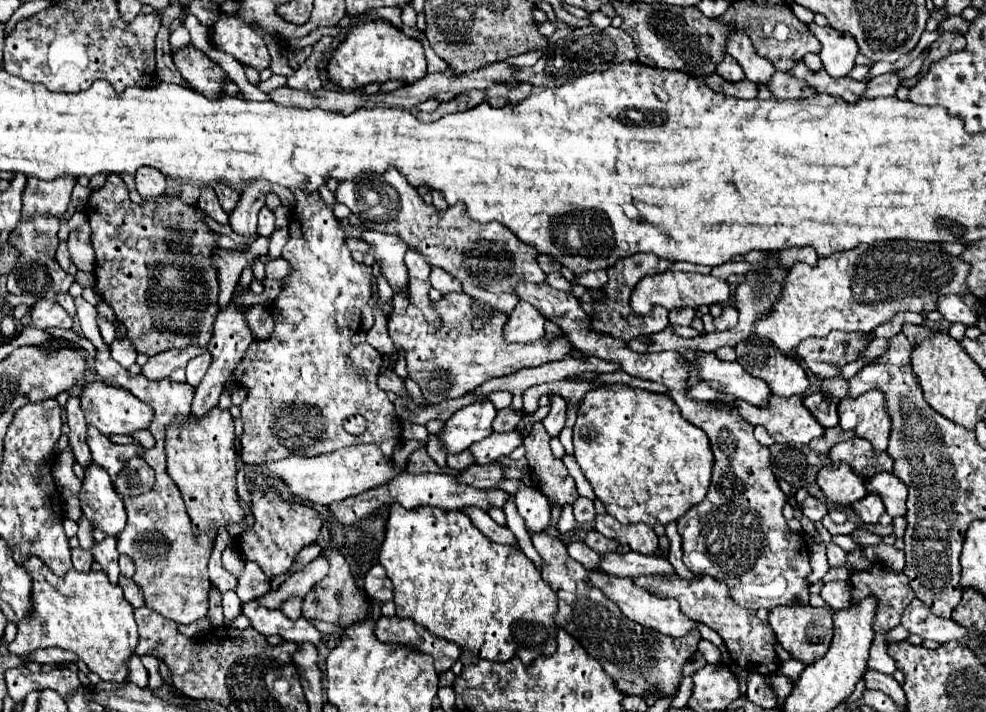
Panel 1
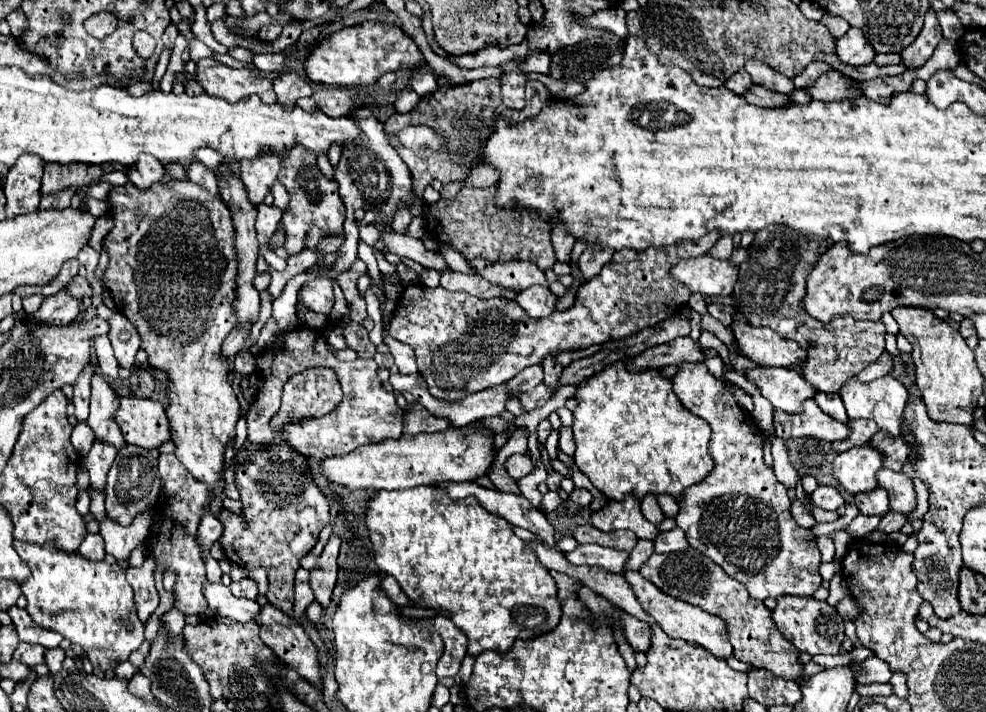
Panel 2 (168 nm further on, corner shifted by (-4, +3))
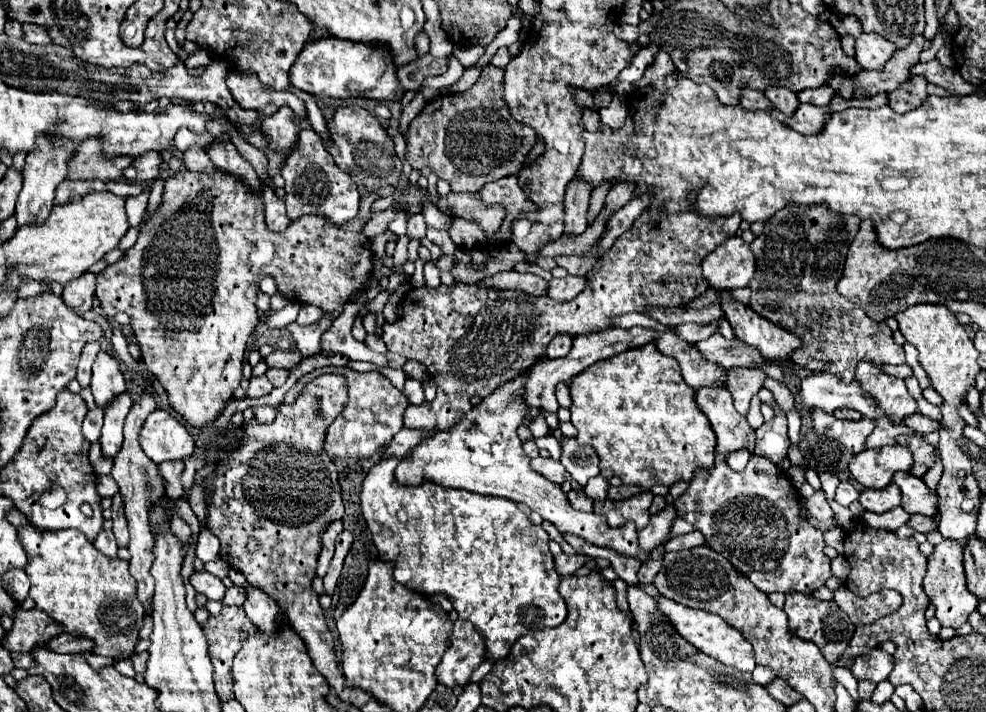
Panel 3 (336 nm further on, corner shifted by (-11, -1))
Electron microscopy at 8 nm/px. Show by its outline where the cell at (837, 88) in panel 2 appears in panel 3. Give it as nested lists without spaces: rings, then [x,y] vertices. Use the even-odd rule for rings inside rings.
[[[924,36],[914,38],[910,46],[904,46],[902,50],[896,50],[896,54],[890,58],[886,68],[882,72],[868,72],[862,70],[856,78],[858,88],[856,88],[856,98],[868,98],[878,92],[892,92],[900,84],[908,82],[912,78],[912,66],[918,64],[920,52],[922,52]]]

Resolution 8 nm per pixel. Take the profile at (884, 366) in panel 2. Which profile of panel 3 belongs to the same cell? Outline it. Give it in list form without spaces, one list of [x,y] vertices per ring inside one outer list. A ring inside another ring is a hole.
[[[902,364],[902,366],[882,366],[884,372],[888,372],[890,376],[896,376],[896,378],[908,378],[912,376],[912,368],[908,364]]]

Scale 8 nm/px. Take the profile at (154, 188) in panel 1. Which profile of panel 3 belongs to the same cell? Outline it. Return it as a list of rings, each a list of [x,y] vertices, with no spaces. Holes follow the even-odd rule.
[[[142,154],[142,158],[134,158],[134,162],[124,170],[128,180],[154,182],[160,176],[160,154]]]

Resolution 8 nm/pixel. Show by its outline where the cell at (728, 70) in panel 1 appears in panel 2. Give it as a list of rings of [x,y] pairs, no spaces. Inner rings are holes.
[[[741,68],[739,72],[735,72],[735,74],[725,82],[725,86],[727,86],[729,90],[737,92],[737,94],[743,94],[743,92],[751,86],[751,78],[749,78],[749,74]]]

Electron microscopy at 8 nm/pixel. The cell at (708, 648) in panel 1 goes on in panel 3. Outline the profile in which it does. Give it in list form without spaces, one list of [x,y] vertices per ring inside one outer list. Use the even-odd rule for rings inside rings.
[[[756,666],[754,672],[752,672],[752,676],[754,676],[754,680],[756,680],[758,684],[762,684],[762,686],[770,684],[770,682],[776,678],[774,670],[770,670],[768,666]]]

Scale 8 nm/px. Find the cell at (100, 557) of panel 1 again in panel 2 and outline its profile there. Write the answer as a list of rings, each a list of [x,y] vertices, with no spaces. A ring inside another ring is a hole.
[[[140,512],[131,522],[131,526],[119,526],[109,518],[103,518],[99,524],[99,534],[105,542],[105,552],[111,554],[117,564],[125,564],[131,550],[141,546],[149,536],[151,528],[150,512]]]

